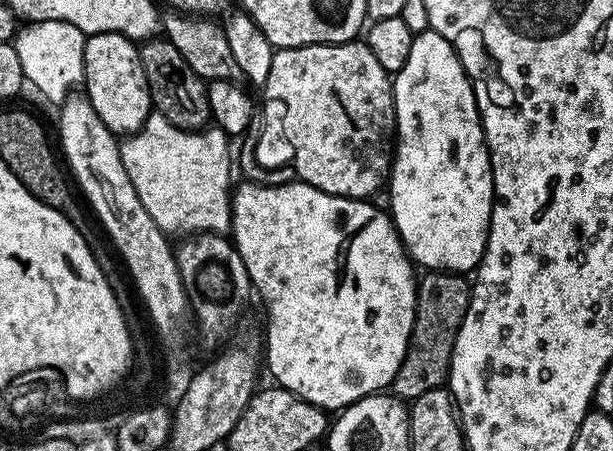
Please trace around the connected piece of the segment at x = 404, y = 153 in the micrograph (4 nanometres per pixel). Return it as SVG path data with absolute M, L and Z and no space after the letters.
M428 29L416 34L413 45L409 49L409 61L405 61L405 65L400 71L394 72L393 86L395 88L396 140L389 176L389 191L391 187L389 214L395 222L403 248L410 255L412 264L418 265L420 268L423 266L423 269L427 271L474 272L483 260L483 254L487 248L487 234L491 228L491 210L495 204L495 186L491 172L491 154L487 152L487 138L483 136L483 122L479 120L479 106L475 100L475 91L471 88L471 78L467 76L467 71L461 65L459 54L453 49L453 45L449 41L445 41L445 37L441 37L441 33Z

